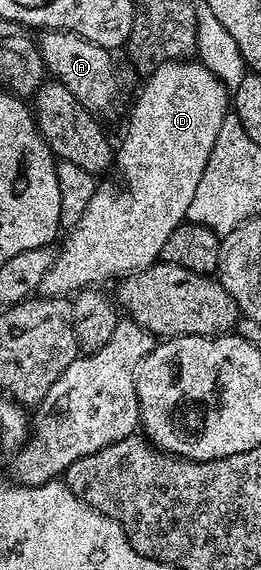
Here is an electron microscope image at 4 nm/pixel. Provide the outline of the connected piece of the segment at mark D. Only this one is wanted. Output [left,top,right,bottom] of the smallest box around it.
[37,59,231,297]

